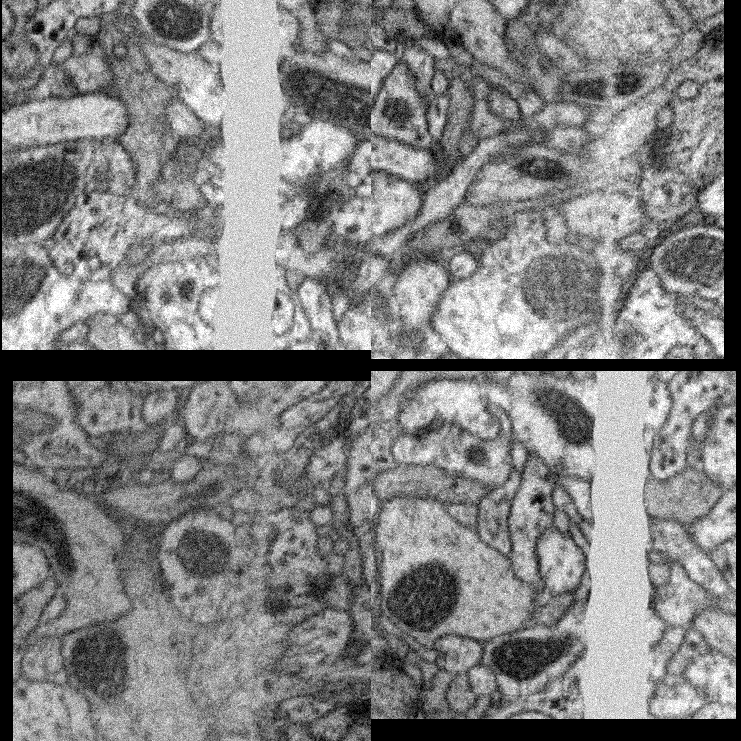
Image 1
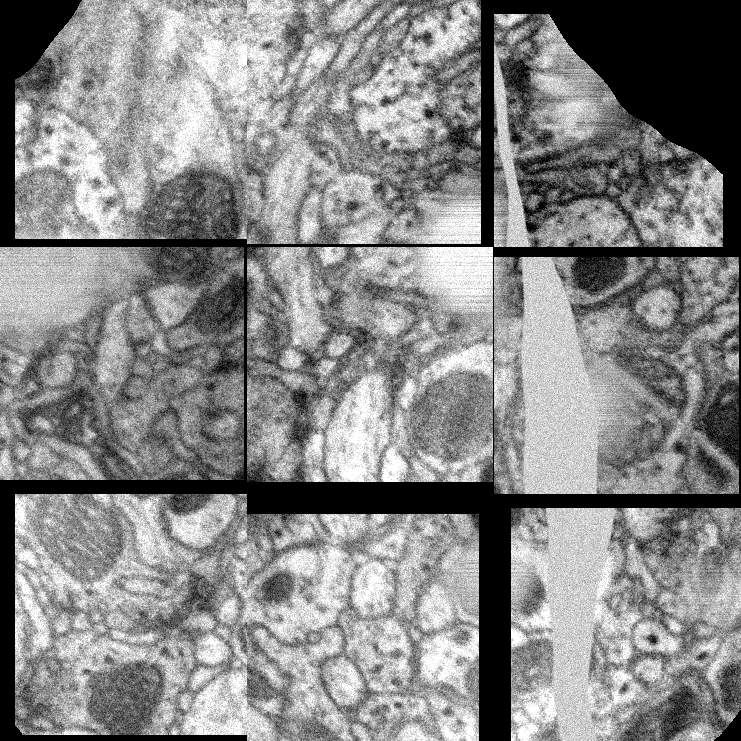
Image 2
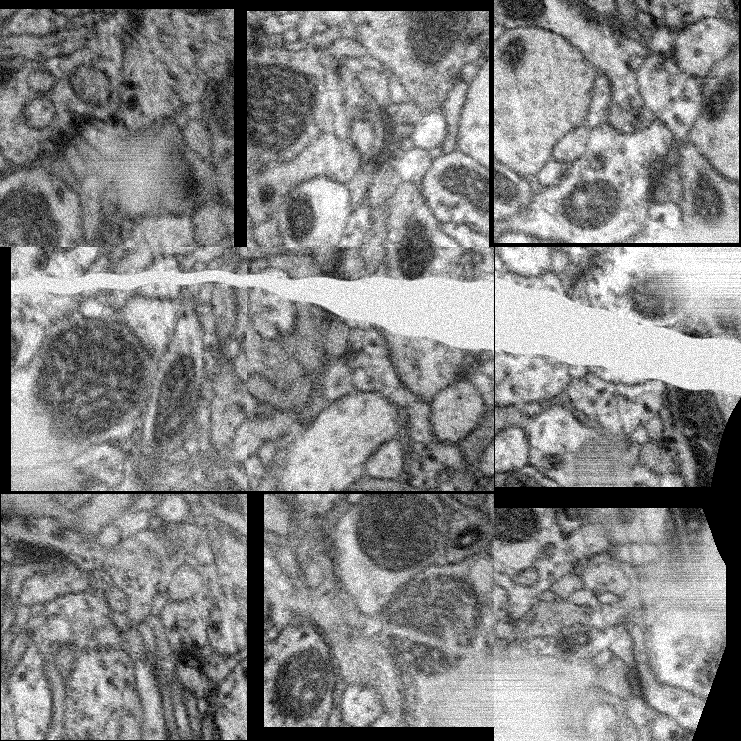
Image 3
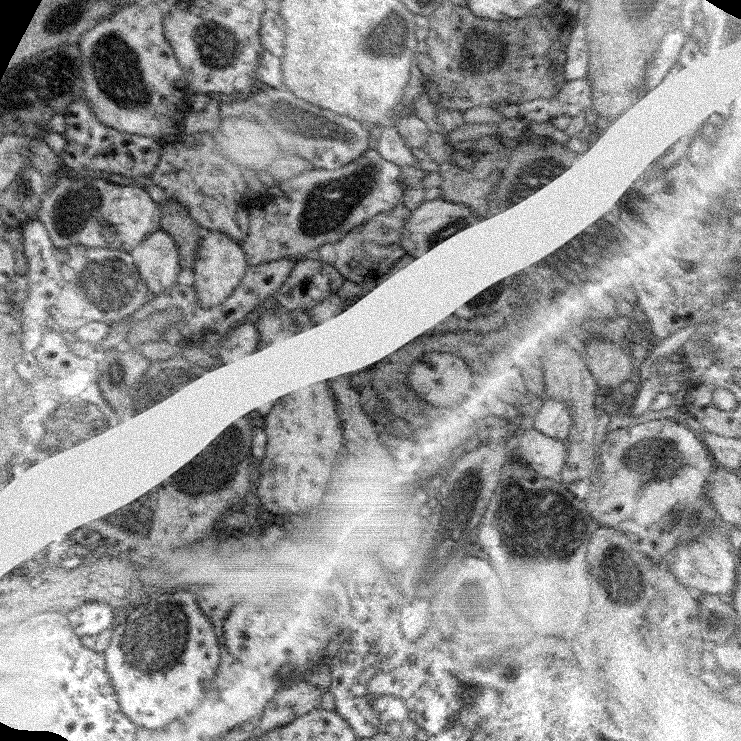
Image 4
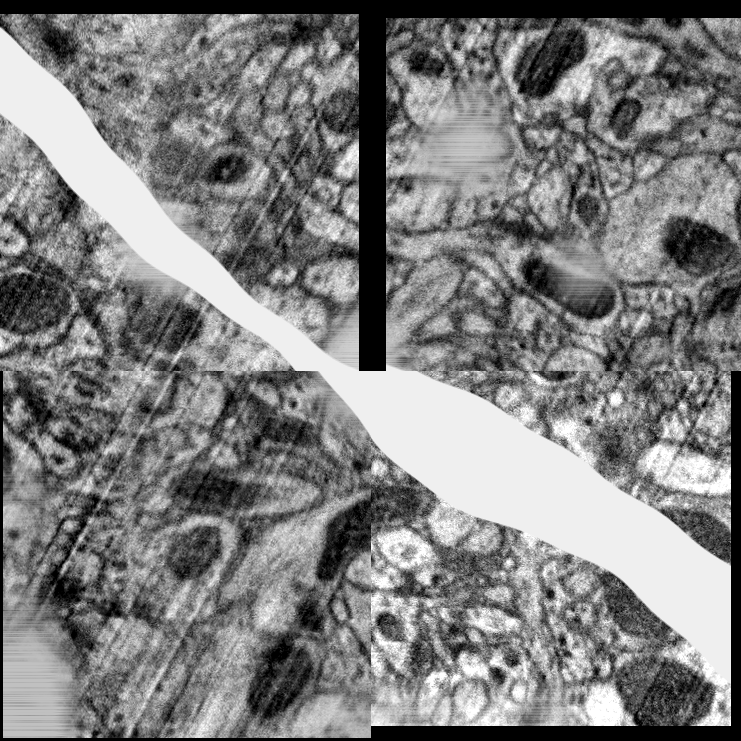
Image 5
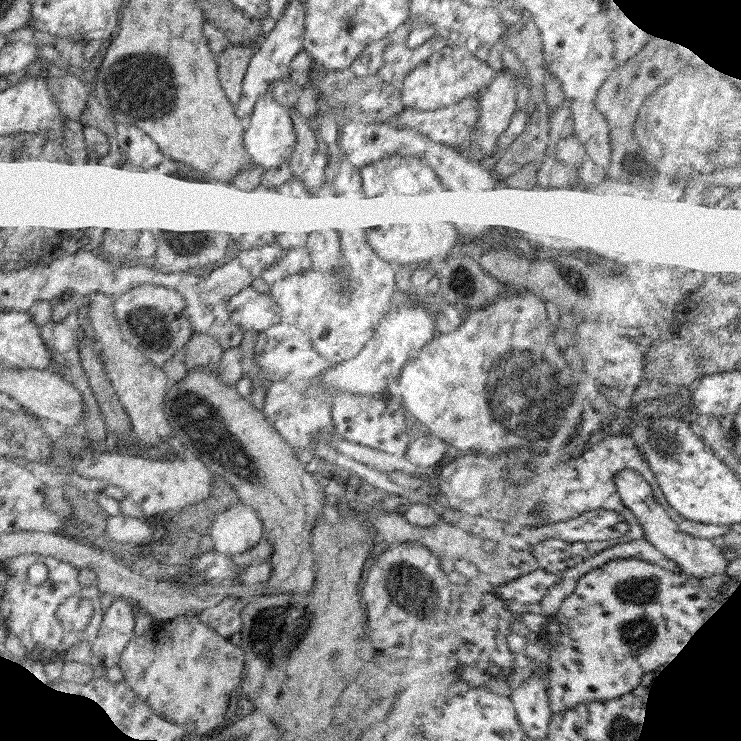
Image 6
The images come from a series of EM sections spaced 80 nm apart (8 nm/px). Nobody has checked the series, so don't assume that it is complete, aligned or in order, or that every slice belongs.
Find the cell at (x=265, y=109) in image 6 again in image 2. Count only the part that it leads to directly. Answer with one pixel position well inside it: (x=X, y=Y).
(x=340, y=678)

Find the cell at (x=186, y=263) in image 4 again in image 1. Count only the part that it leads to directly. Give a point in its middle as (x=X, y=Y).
(x=685, y=496)

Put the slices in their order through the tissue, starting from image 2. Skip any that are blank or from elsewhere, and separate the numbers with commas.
2, 3, 4, 5, 1, 6

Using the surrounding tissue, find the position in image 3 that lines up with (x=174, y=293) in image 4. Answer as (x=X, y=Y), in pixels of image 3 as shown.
(x=465, y=467)

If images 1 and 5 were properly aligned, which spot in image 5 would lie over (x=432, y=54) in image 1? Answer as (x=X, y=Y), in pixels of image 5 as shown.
(x=316, y=54)

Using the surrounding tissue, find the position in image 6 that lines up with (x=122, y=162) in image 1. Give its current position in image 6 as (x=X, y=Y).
(x=49, y=446)

